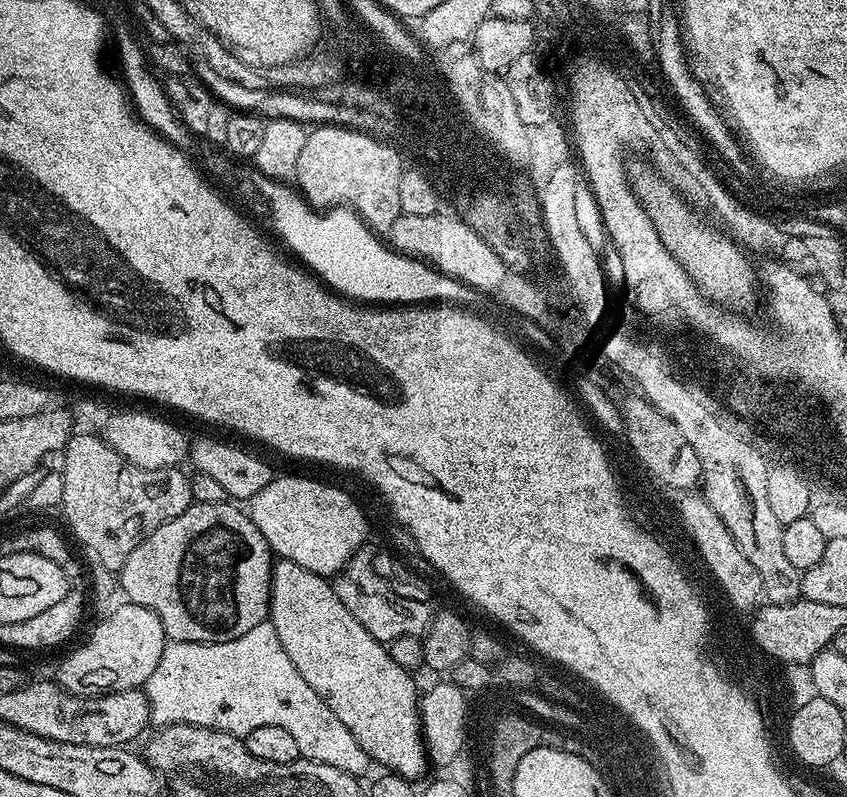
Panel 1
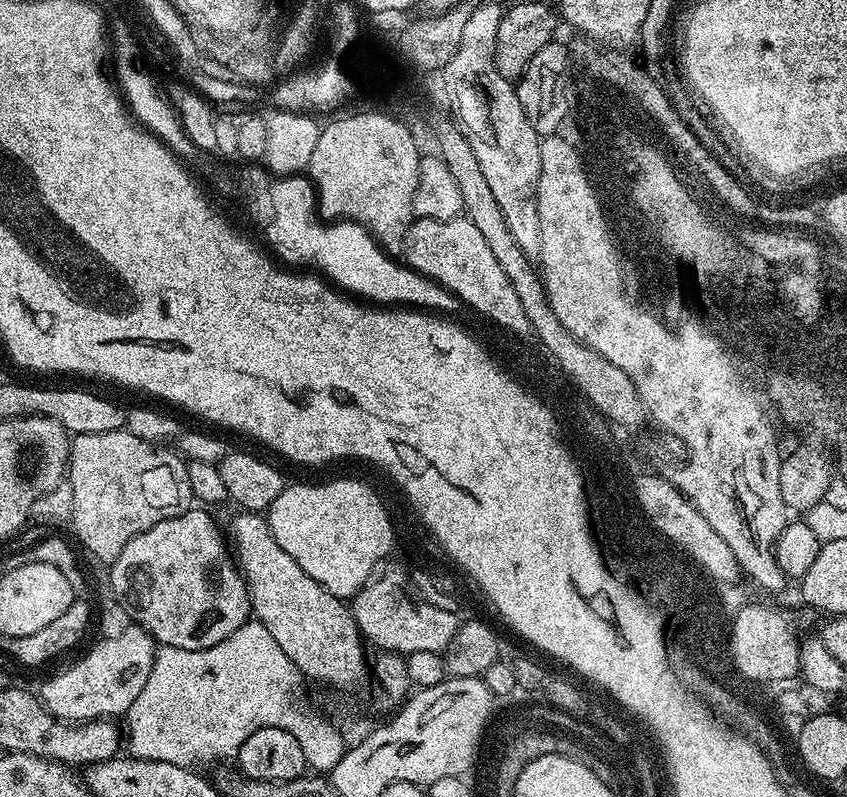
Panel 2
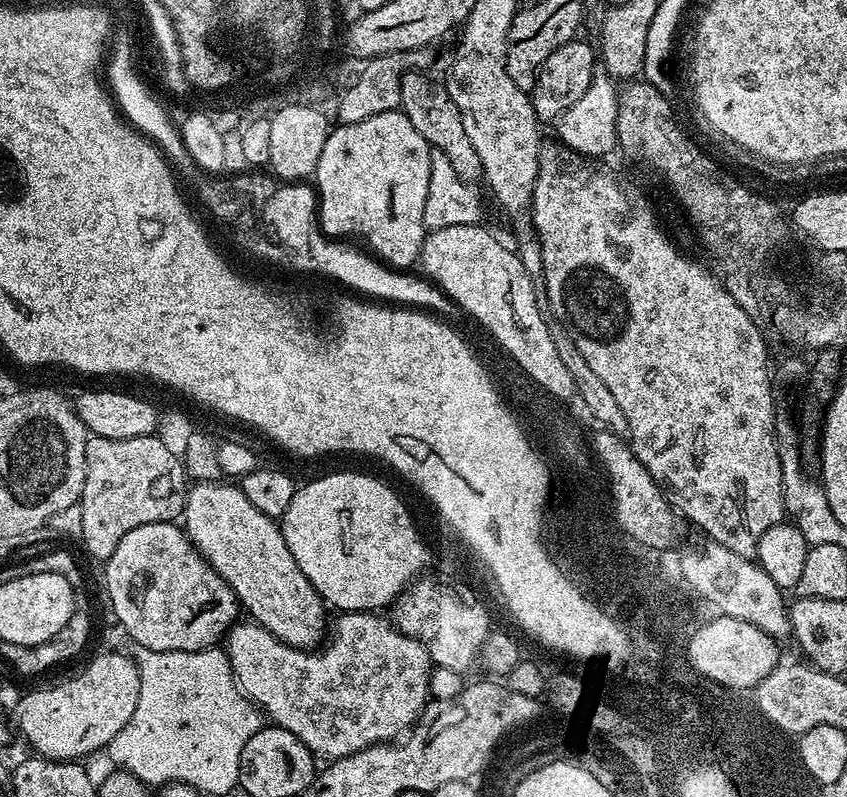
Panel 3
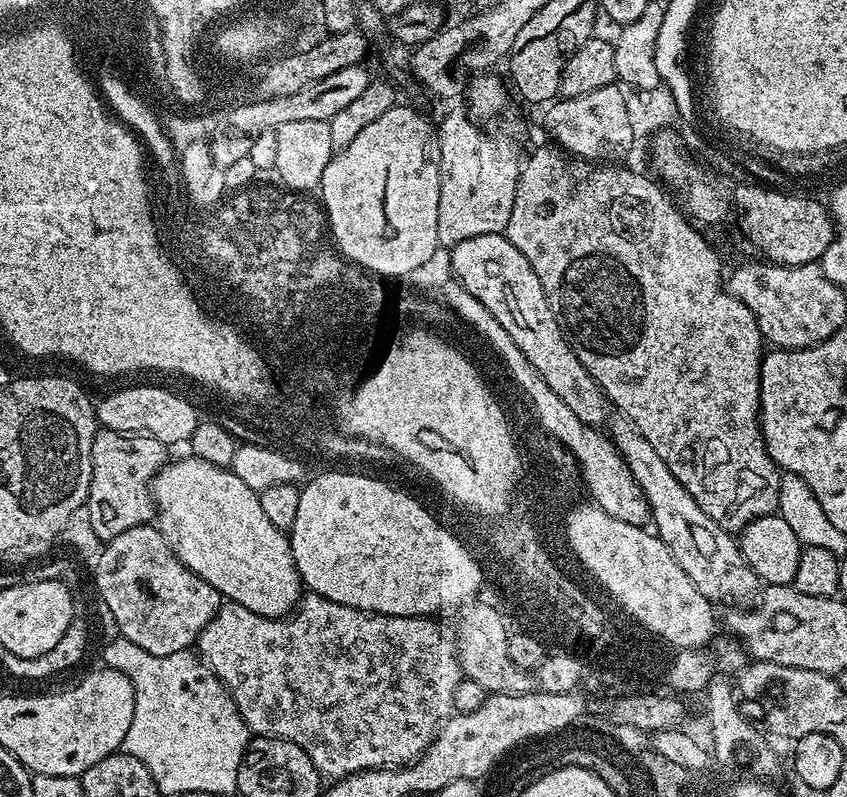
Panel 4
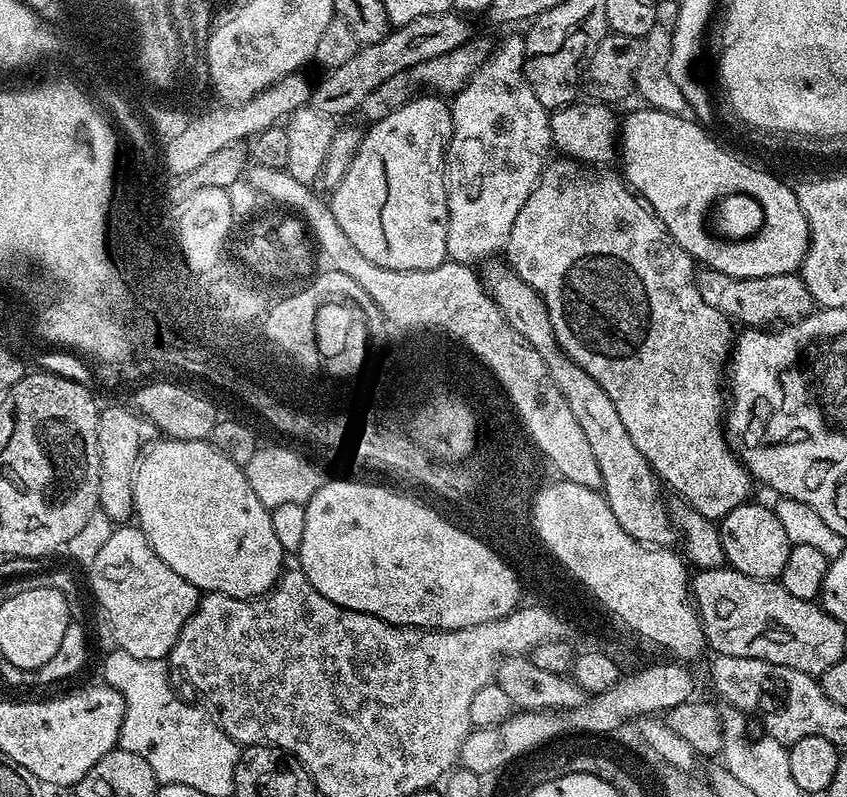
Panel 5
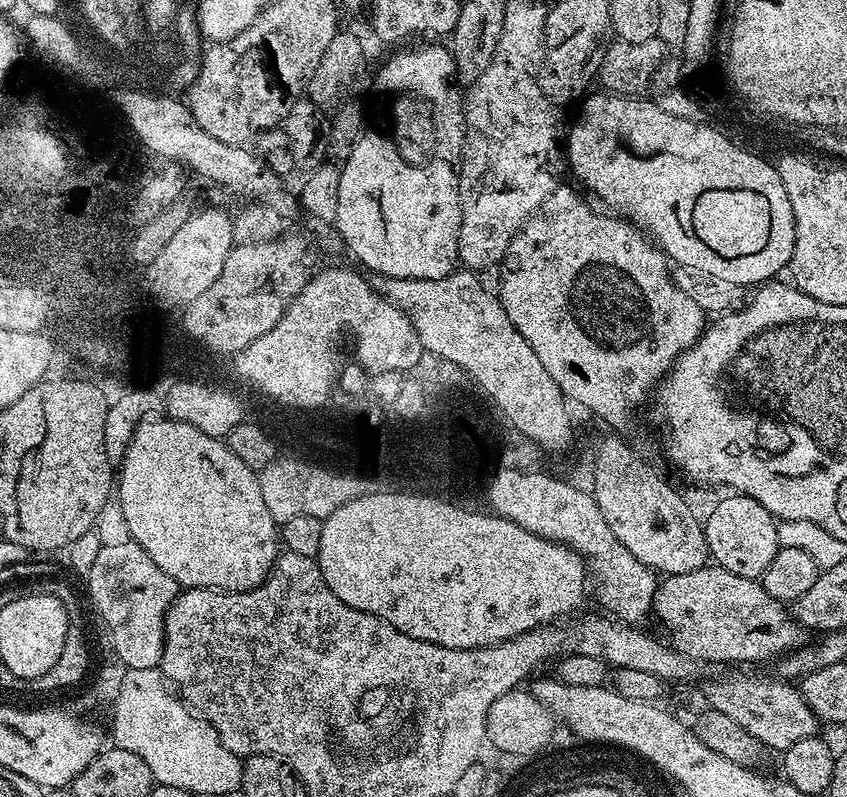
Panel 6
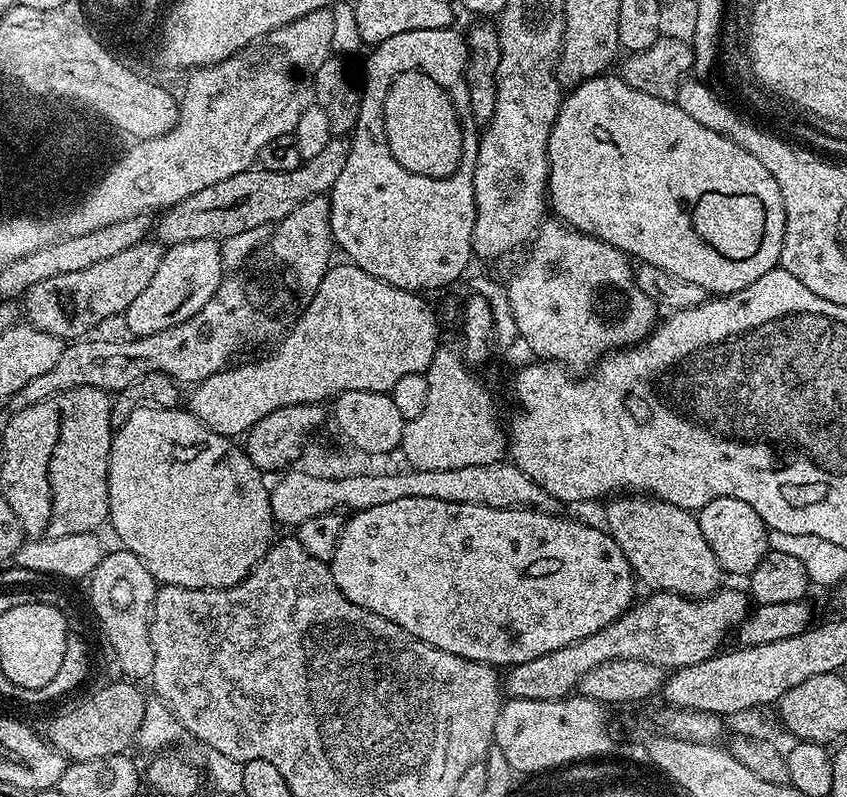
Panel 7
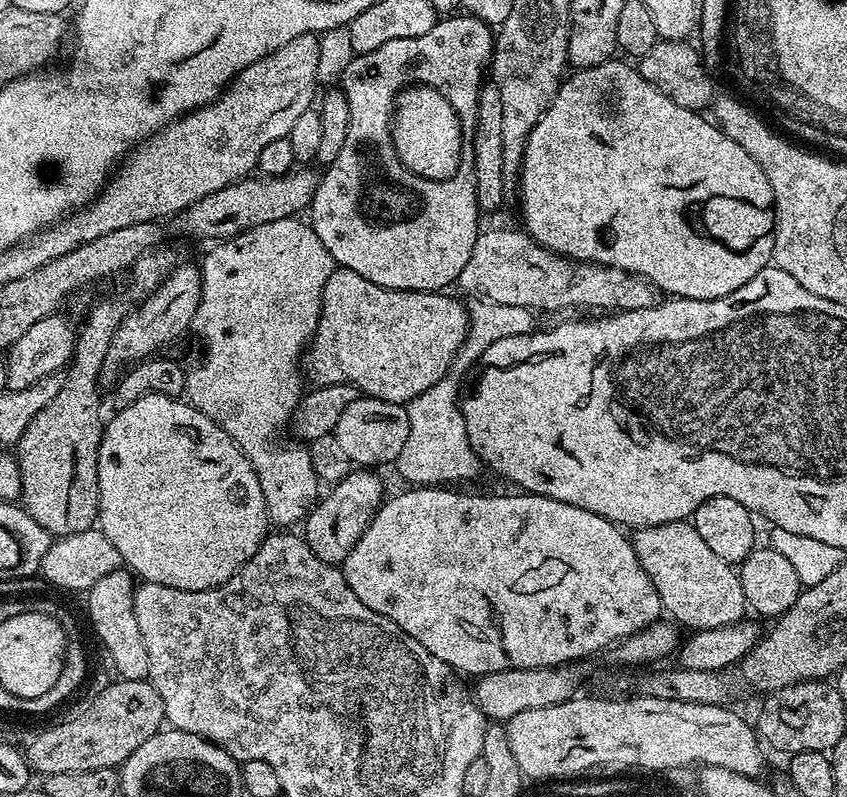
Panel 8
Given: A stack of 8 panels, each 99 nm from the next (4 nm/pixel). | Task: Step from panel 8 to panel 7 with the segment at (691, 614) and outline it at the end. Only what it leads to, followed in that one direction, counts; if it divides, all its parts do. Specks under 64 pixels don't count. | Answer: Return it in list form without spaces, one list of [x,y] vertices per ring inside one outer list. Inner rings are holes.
[[[620,494],[607,504],[603,521],[606,531],[618,542],[622,554],[626,554],[626,562],[630,562],[643,587],[645,584],[648,590],[676,592],[693,598],[710,596],[721,587],[718,558],[714,558],[710,542],[702,535],[699,519],[689,509],[647,494]]]

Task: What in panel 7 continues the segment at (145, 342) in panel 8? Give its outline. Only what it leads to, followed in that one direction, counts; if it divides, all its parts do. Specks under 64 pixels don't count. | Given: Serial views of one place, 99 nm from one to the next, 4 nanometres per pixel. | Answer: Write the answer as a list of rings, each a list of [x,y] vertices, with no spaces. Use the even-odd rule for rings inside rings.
[[[200,239],[171,245],[162,255],[157,273],[154,274],[156,284],[146,286],[138,298],[123,313],[122,320],[128,323],[128,328],[133,337],[149,336],[155,332],[170,329],[172,326],[184,322],[198,312],[210,300],[214,285],[217,285],[221,270],[220,244],[217,239]]]

